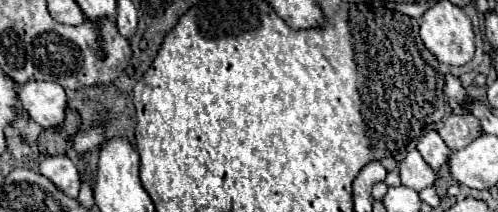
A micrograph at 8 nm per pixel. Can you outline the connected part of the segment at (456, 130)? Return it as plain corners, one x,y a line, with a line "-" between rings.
449,115
443,123
443,129
439,131
441,139
445,141
445,145
451,151
459,151
463,147
467,147
471,141
475,141
481,135
481,127
479,127
479,119
473,115

